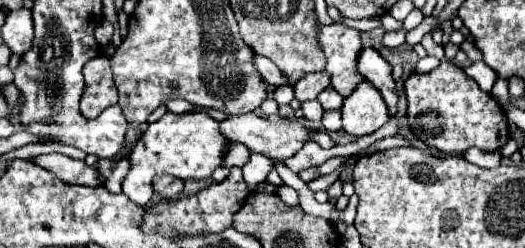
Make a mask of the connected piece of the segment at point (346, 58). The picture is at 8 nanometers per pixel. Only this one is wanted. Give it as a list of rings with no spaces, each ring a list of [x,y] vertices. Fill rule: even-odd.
[[[315,19],[319,35],[317,43],[327,59],[325,71],[331,77],[331,87],[337,89],[341,95],[349,95],[353,87],[357,87],[359,81],[363,81],[363,75],[355,69],[357,51],[361,51],[359,31],[351,27],[343,27],[337,23],[321,25],[319,19]]]

